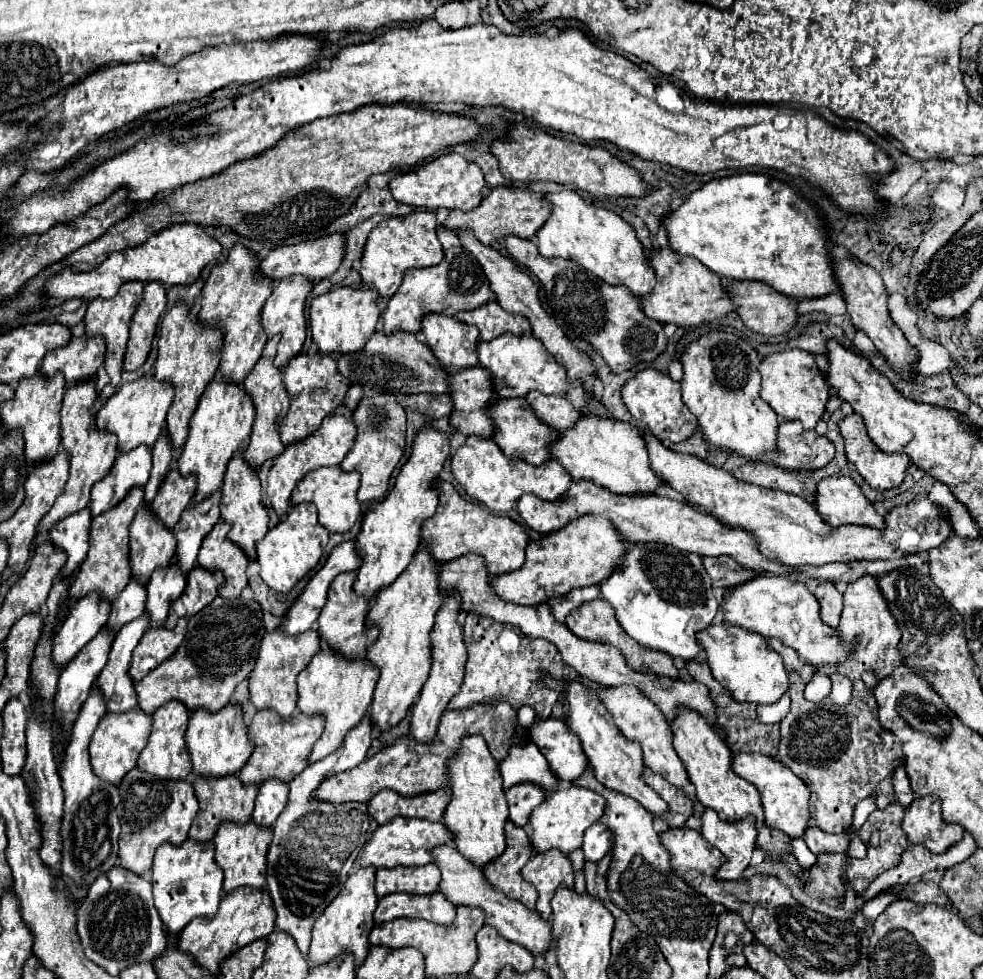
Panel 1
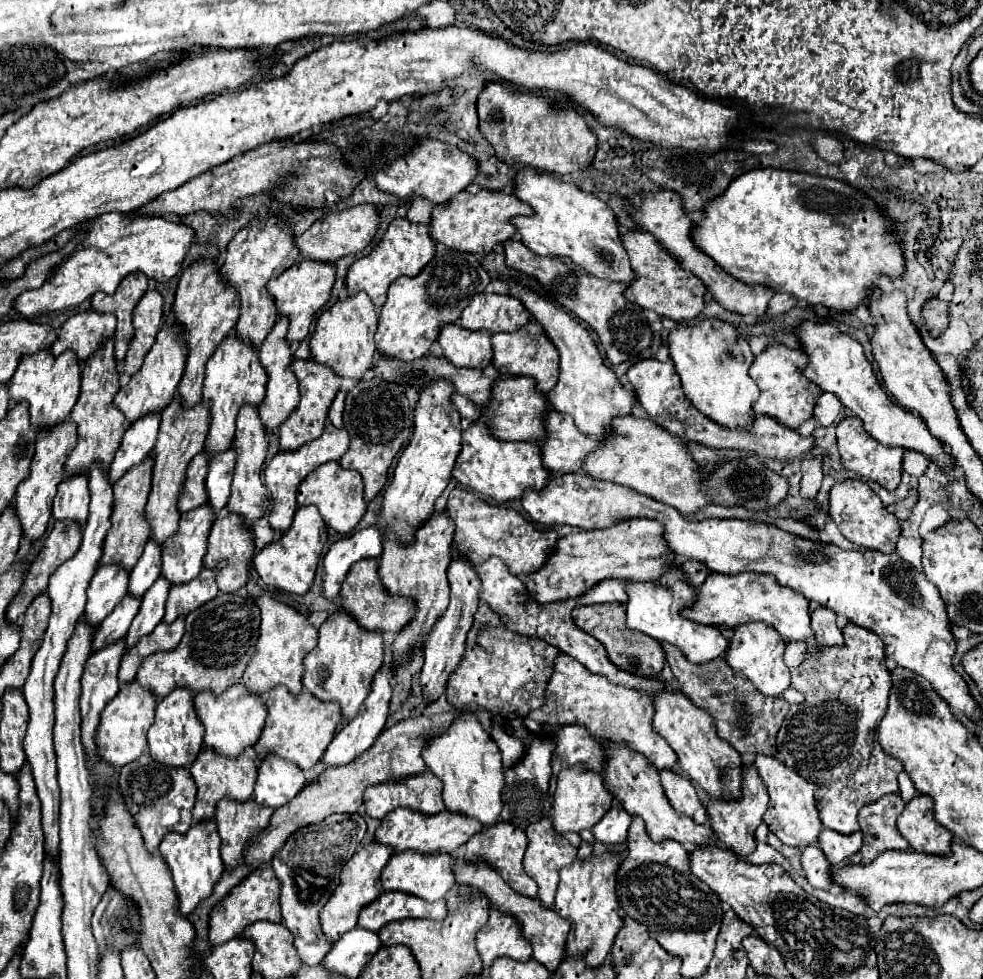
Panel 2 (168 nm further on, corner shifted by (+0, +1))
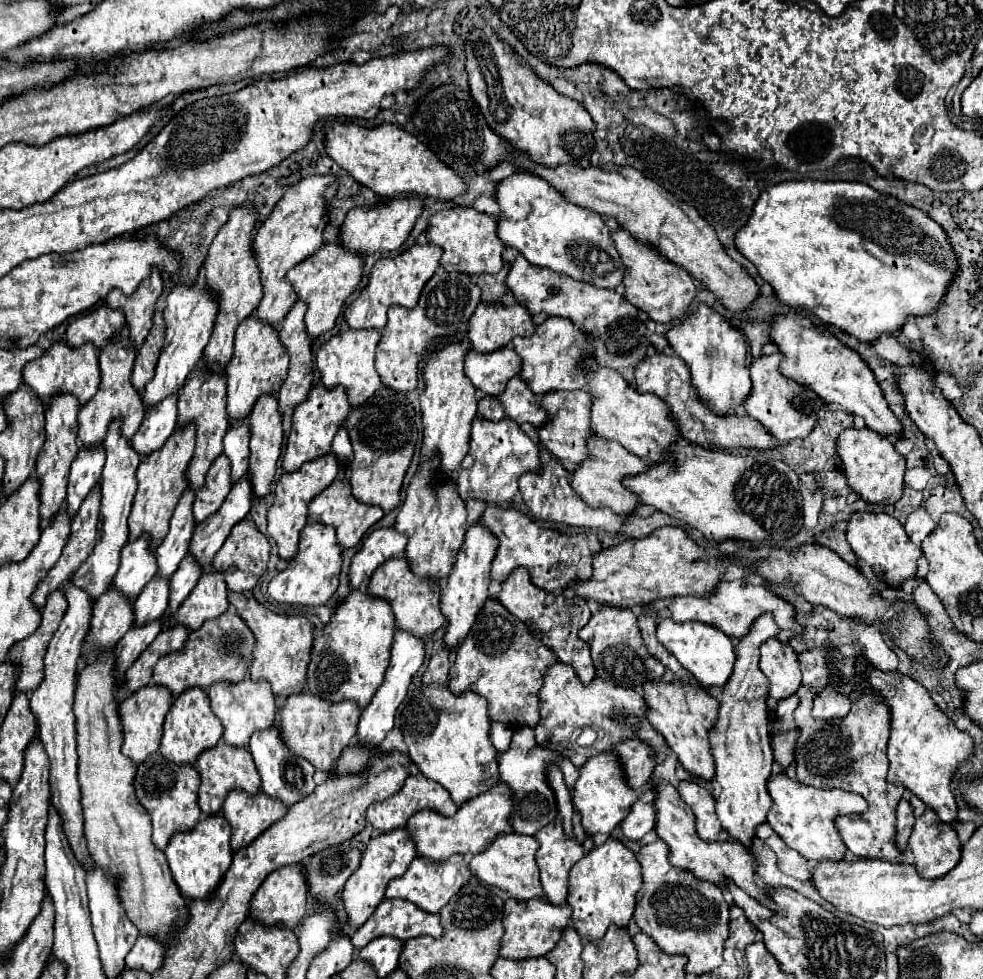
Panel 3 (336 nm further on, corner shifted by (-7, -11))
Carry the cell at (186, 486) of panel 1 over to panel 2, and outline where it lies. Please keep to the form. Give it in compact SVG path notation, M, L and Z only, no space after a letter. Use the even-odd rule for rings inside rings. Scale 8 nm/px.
M203 452L191 460L191 464L185 472L185 482L183 482L183 488L179 494L179 504L177 504L181 514L195 510L207 502L207 492L203 486L205 476L207 476L207 466L209 466L209 458Z

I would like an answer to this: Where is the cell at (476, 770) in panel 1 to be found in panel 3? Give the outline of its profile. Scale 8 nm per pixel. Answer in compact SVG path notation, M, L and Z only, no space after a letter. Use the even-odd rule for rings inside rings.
M430 684L422 688L410 698L410 704L406 704L400 716L400 730L410 758L426 778L440 782L458 806L500 780L498 752L490 742L488 728L490 718L486 700L474 692L456 696L446 684Z

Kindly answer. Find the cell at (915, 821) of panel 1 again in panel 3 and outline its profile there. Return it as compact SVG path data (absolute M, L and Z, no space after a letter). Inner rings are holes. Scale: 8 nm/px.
M932 808L916 820L910 842L908 842L916 862L916 870L922 878L940 878L950 872L960 862L962 844L956 830L944 824Z

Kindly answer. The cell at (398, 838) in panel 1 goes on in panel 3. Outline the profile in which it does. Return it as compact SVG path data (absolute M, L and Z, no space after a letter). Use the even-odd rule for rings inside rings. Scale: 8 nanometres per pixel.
M498 782L498 786L492 786L492 790L486 790L486 794L480 794L478 798L464 802L454 816L444 818L444 814L438 814L436 810L422 810L408 820L406 828L412 834L412 840L416 842L418 854L424 858L438 862L448 860L452 854L478 854L486 850L496 836L514 832L510 826L510 818L514 812L512 798L514 792L504 782Z

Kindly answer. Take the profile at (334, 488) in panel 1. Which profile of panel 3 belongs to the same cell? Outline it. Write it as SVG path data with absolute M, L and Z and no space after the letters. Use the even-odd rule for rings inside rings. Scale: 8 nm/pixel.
M338 476L322 494L318 494L310 506L308 506L308 516L310 520L314 522L320 522L320 524L330 524L336 528L336 536L338 536L338 542L344 546L344 548L352 548L356 546L362 536L368 532L370 526L374 526L384 514L378 506L366 506L366 504L360 504L352 492L350 492L350 482L342 476Z

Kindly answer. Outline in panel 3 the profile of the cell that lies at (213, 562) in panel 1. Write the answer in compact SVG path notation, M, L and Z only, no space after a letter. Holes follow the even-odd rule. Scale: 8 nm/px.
M244 518L228 534L224 546L214 556L212 568L216 572L224 572L226 574L226 584L228 584L230 590L246 592L246 590L252 590L256 586L258 578L264 574L266 564L268 564L268 556L270 556L270 542L268 542L268 538L262 532L258 532L254 520Z

